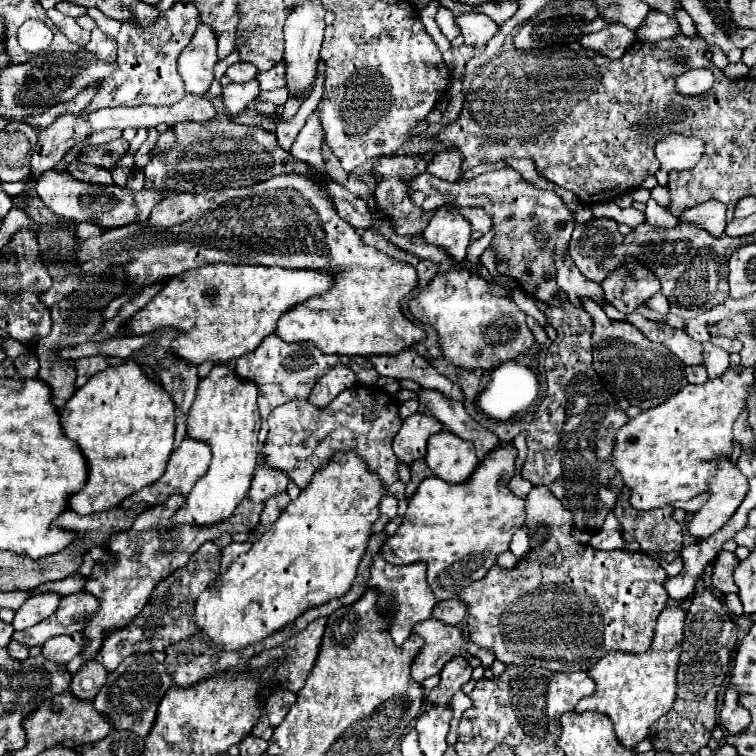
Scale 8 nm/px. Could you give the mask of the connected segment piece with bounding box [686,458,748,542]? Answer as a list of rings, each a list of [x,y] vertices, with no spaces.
[[[718,458],[718,472],[714,480],[710,480],[708,500],[692,514],[692,520],[686,526],[688,534],[702,542],[718,532],[742,504],[746,494],[746,476],[736,468],[736,464],[732,464],[730,458]]]

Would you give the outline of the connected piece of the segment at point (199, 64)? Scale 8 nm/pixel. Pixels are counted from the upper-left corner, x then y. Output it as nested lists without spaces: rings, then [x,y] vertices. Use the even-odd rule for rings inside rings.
[[[200,24],[178,58],[178,74],[184,80],[186,94],[206,94],[214,74],[212,68],[218,62],[216,56],[216,36],[214,32]]]

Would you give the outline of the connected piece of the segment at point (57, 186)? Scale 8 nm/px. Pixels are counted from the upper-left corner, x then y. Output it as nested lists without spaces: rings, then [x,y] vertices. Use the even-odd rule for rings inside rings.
[[[56,170],[44,172],[38,178],[38,184],[34,188],[36,188],[38,196],[42,198],[42,202],[56,216],[70,218],[76,222],[98,224],[102,228],[118,228],[118,226],[126,226],[132,222],[144,222],[150,216],[152,208],[162,200],[162,192],[158,192],[158,190],[134,192],[130,188],[118,188],[116,184],[112,184],[112,186],[88,184],[88,182],[76,180],[68,172],[56,172]]]

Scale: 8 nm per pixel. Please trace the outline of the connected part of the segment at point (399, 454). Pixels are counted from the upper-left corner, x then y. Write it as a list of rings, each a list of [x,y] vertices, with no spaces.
[[[414,414],[402,422],[400,432],[394,436],[392,450],[396,458],[404,464],[412,464],[414,460],[420,460],[426,456],[426,444],[428,438],[436,432],[440,432],[444,426],[426,414]]]

